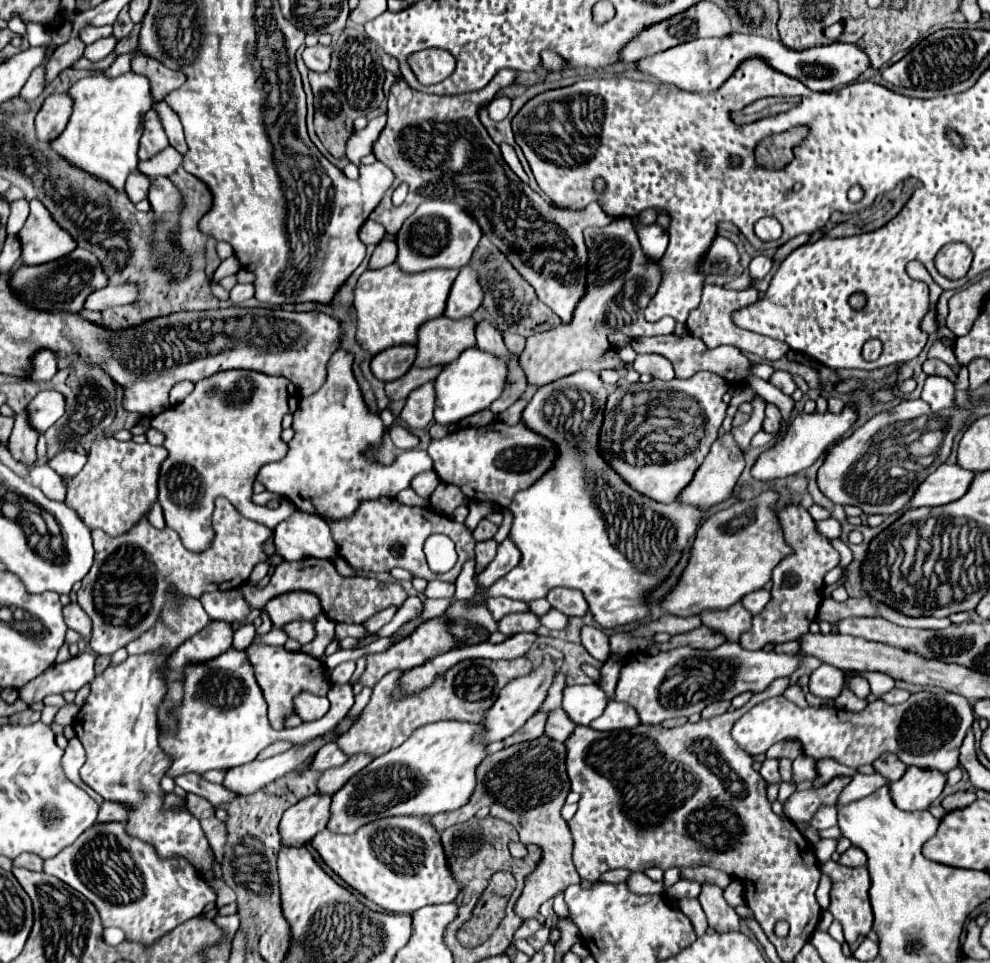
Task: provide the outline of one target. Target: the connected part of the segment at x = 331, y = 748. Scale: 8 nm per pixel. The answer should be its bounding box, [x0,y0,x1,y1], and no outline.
[311,742,349,770]

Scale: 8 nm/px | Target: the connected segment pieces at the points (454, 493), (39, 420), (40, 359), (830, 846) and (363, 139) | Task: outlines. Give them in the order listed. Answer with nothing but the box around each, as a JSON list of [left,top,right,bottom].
[[429,482,465,516],[27,390,65,434],[31,348,59,382],[814,839,837,863],[347,114,387,166]]

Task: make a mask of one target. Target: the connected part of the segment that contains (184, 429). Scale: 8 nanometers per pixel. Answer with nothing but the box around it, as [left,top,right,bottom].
[153,370,299,552]

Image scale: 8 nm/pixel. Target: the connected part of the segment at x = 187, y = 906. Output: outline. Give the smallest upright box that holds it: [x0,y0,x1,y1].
[43,822,217,946]

